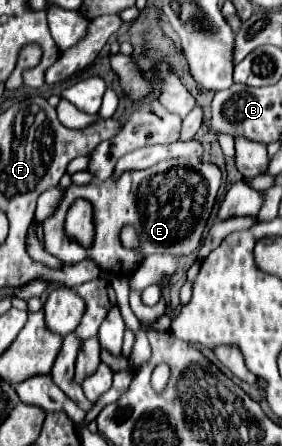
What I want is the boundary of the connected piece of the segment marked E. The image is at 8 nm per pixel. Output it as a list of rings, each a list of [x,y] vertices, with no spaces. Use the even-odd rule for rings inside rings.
[[[189,158],[165,160],[147,170],[125,172],[119,180],[109,178],[107,182],[89,182],[85,186],[71,184],[63,192],[57,208],[41,224],[45,250],[67,264],[80,261],[80,245],[63,234],[63,218],[75,198],[87,198],[95,210],[95,242],[91,250],[83,250],[83,258],[93,258],[103,272],[115,278],[131,278],[139,268],[139,262],[151,254],[189,256],[195,252],[201,242],[207,216],[213,210],[219,184],[221,170],[217,164]],[[123,226],[135,226],[135,230],[139,230],[137,250],[127,250],[121,244],[119,234]]]

